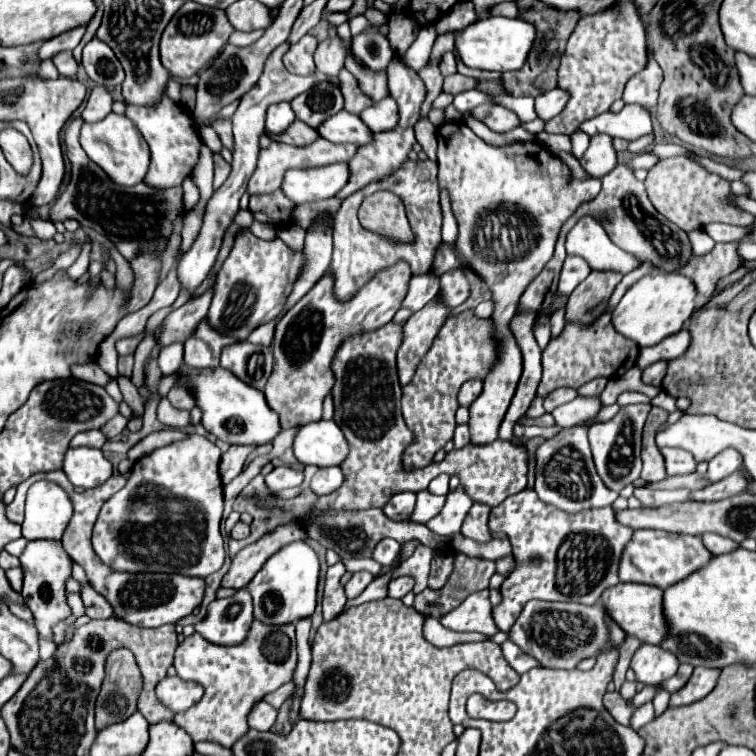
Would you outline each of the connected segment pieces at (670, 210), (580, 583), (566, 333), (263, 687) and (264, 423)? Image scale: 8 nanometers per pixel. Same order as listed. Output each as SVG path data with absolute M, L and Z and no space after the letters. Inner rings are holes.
M682 156L660 160L652 170L648 170L644 186L654 208L686 232L696 230L708 222L724 222L736 226L750 226L754 222L752 214L734 206L734 194L730 192L728 180L710 174L706 168Z
M522 490L514 496L508 496L500 506L494 506L490 512L490 530L504 532L512 544L512 556L516 560L514 572L510 572L502 586L502 602L492 606L492 618L500 632L510 632L518 614L522 612L528 600L550 600L550 602L580 602L580 604L596 604L602 592L614 584L618 584L618 556L626 546L626 540L632 536L632 528L624 528L614 520L612 508L594 508L580 512L564 512L562 508L550 506L538 500L534 490Z
M602 314L586 326L580 322L566 322L560 336L552 338L542 350L542 380L538 384L536 396L546 398L560 386L580 388L584 382L598 376L616 378L630 368L632 364L628 360L628 338L614 330L610 324L610 314Z
M254 622L248 636L238 646L210 644L200 634L192 634L176 648L174 668L182 680L192 680L204 686L202 700L180 712L174 718L174 724L184 728L194 742L212 740L232 748L234 740L246 734L246 720L252 708L268 692L292 680L292 672L296 668L294 624L286 628L270 628Z
M182 364L178 370L178 386L184 386L192 396L196 406L202 410L202 426L214 434L216 438L228 444L270 444L278 432L280 422L278 414L270 410L266 404L264 392L250 388L242 380L238 380L230 370L218 368L190 368Z

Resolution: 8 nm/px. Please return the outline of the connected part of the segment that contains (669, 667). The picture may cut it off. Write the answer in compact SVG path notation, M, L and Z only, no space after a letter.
M642 644L632 658L630 668L634 670L636 682L640 684L660 684L672 678L678 670L678 658L672 652L662 652L658 646Z

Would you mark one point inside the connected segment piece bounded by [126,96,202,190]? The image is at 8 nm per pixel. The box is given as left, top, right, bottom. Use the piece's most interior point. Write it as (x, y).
(174, 143)

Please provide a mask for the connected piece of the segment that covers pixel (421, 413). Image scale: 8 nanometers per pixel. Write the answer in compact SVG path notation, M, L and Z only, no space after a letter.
M466 310L454 314L444 322L432 348L418 364L414 380L410 386L402 388L402 414L408 428L416 434L414 444L406 450L406 468L424 468L432 462L434 454L452 440L456 428L458 410L458 390L466 380L484 378L496 360L496 340L492 338L492 322L480 320Z

